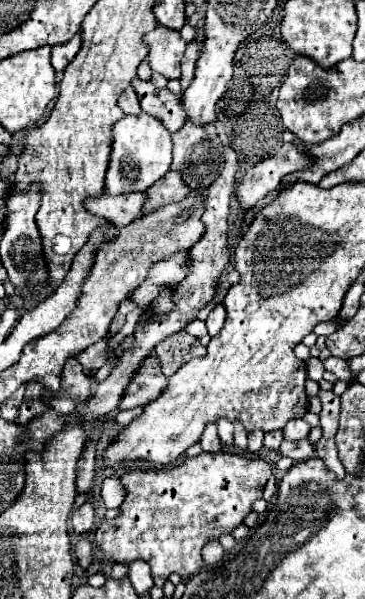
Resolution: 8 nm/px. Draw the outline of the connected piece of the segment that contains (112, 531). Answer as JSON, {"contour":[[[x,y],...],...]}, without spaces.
{"contour":[[[220,449],[216,453],[202,451],[198,457],[186,459],[182,465],[176,467],[128,469],[120,475],[120,483],[126,489],[126,497],[120,505],[120,515],[116,519],[104,519],[100,523],[94,533],[96,547],[110,563],[130,565],[138,559],[146,561],[152,567],[152,577],[168,579],[172,573],[178,573],[182,579],[192,577],[206,567],[200,555],[202,547],[218,541],[220,535],[232,533],[238,525],[244,523],[246,515],[252,511],[252,503],[256,499],[262,499],[264,485],[270,477],[270,463],[262,459],[248,459],[228,449]]]}

